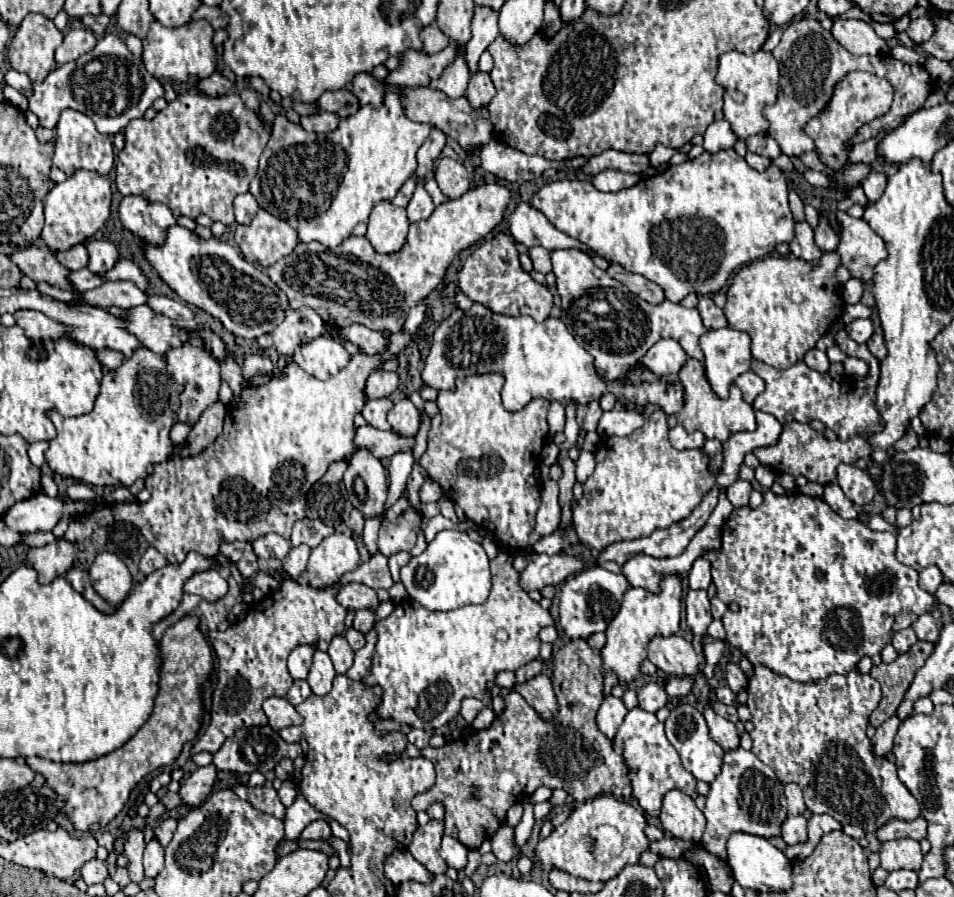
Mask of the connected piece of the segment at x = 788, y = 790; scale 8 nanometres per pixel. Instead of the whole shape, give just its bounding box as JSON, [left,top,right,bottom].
[785,783,805,815]

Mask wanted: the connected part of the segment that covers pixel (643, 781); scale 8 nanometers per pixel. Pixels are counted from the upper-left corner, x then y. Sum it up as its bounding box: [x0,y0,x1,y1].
[613,707,697,815]

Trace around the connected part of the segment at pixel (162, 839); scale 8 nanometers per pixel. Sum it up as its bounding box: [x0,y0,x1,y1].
[155,817,177,847]

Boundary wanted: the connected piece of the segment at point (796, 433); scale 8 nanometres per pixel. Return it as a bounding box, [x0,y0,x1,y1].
[753,421,871,485]

